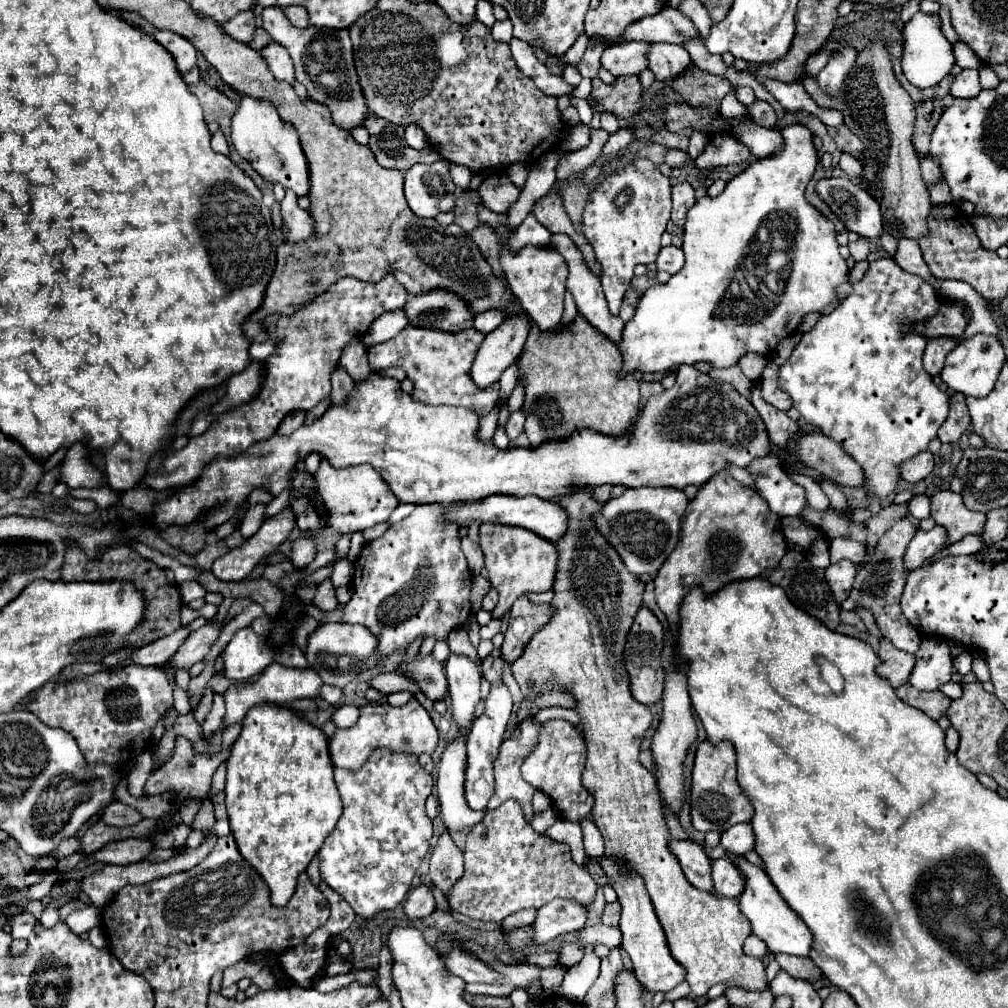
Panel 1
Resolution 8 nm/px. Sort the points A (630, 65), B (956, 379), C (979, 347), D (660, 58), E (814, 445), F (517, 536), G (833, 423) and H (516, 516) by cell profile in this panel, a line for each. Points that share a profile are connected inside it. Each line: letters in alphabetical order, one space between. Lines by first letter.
A
B C
D
E
F
G
H

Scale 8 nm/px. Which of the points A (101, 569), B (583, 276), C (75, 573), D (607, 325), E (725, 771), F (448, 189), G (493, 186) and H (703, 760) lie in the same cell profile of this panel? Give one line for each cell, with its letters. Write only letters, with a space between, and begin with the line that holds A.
A C
B D
E H
F
G

